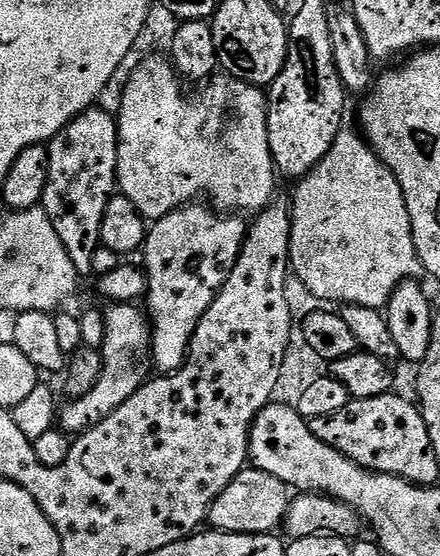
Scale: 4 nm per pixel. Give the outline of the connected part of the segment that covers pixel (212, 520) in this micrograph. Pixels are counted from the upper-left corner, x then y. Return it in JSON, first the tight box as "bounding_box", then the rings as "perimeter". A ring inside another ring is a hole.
{"bounding_box":[208,466,290,535],"perimeter":[[[248,466],[242,469],[213,503],[208,522],[213,529],[221,532],[265,535],[275,531],[274,528],[285,521],[289,501],[290,490],[286,484],[259,468]]]}

